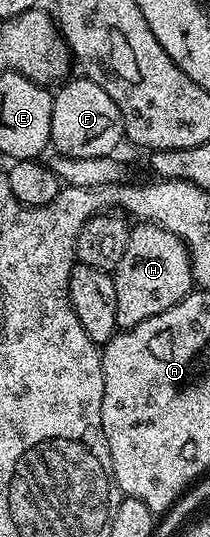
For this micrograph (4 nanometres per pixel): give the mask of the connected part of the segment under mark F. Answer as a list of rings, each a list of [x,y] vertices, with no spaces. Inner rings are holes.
[[[68,79],[62,85],[64,88],[54,93],[50,147],[55,148],[58,155],[73,158],[110,156],[116,151],[114,148],[125,140],[121,112],[116,102],[96,82],[78,79]]]

